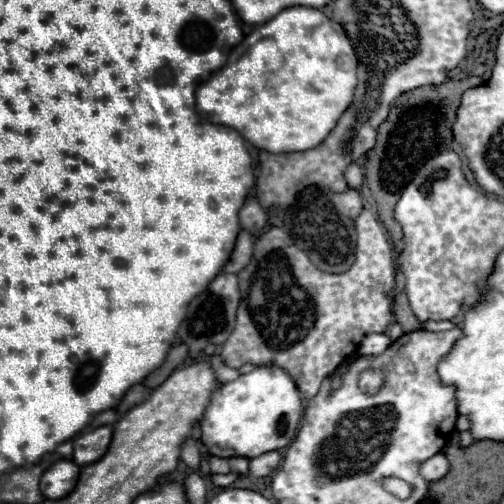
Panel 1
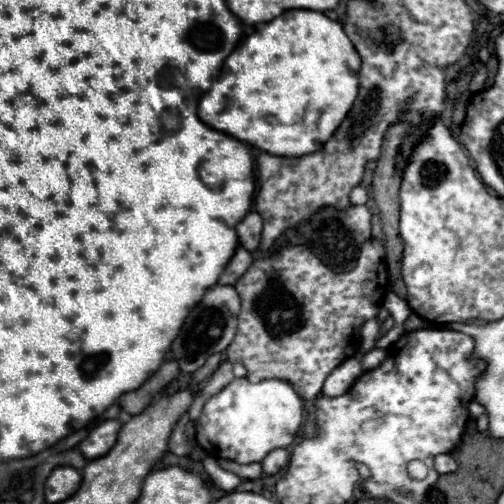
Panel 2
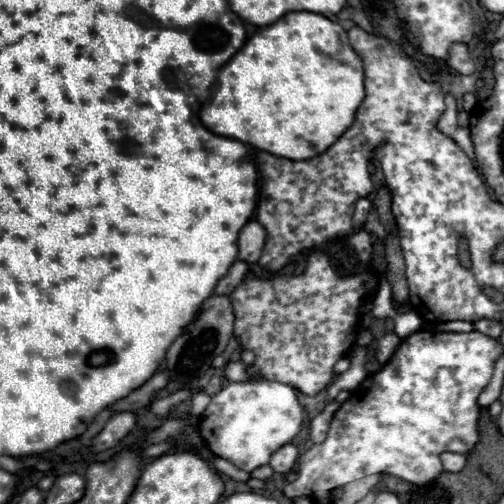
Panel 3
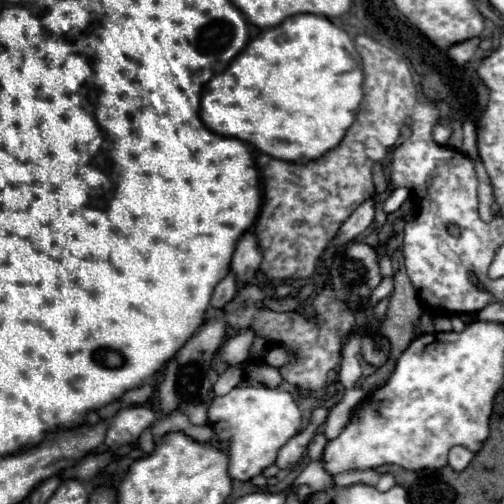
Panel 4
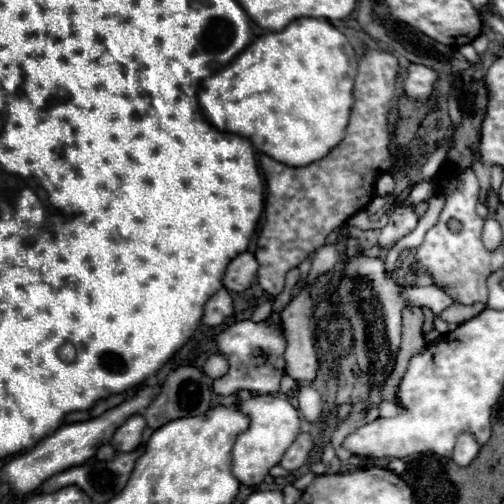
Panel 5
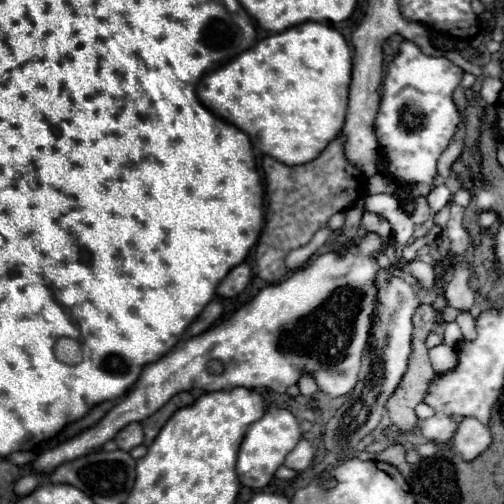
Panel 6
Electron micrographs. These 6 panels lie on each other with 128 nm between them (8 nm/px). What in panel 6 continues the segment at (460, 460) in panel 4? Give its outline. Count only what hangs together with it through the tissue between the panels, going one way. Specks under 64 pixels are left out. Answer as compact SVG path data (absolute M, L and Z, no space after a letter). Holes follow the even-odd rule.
M464 418L454 436L454 452L462 460L470 462L476 456L480 456L490 446L490 442L492 442L490 430L484 424L480 424L474 418Z

